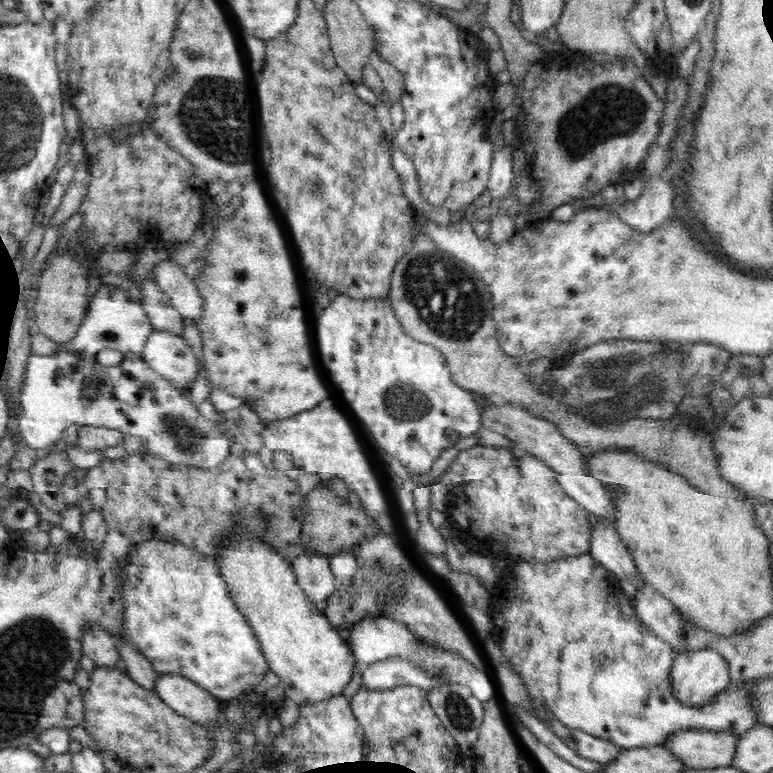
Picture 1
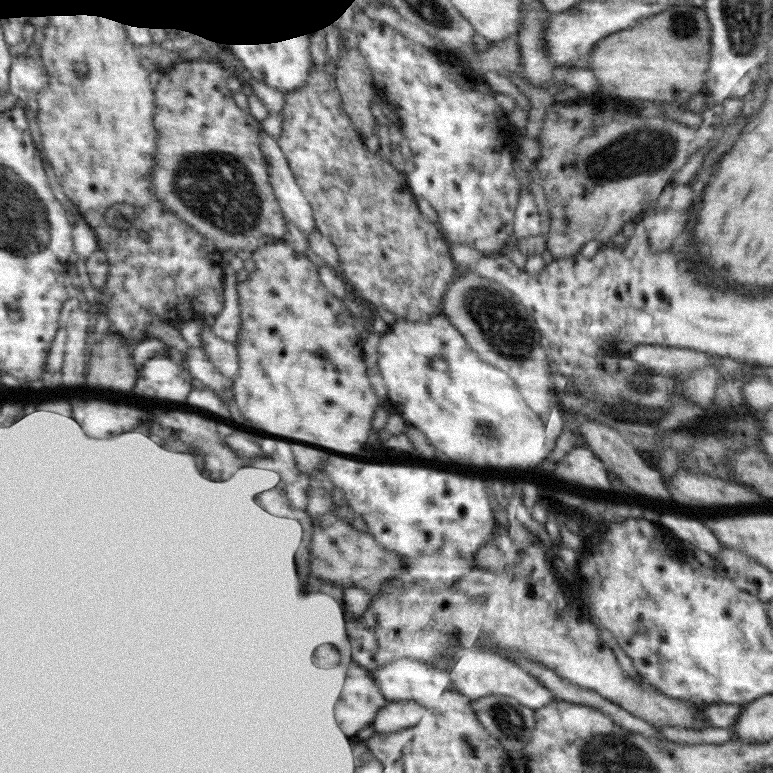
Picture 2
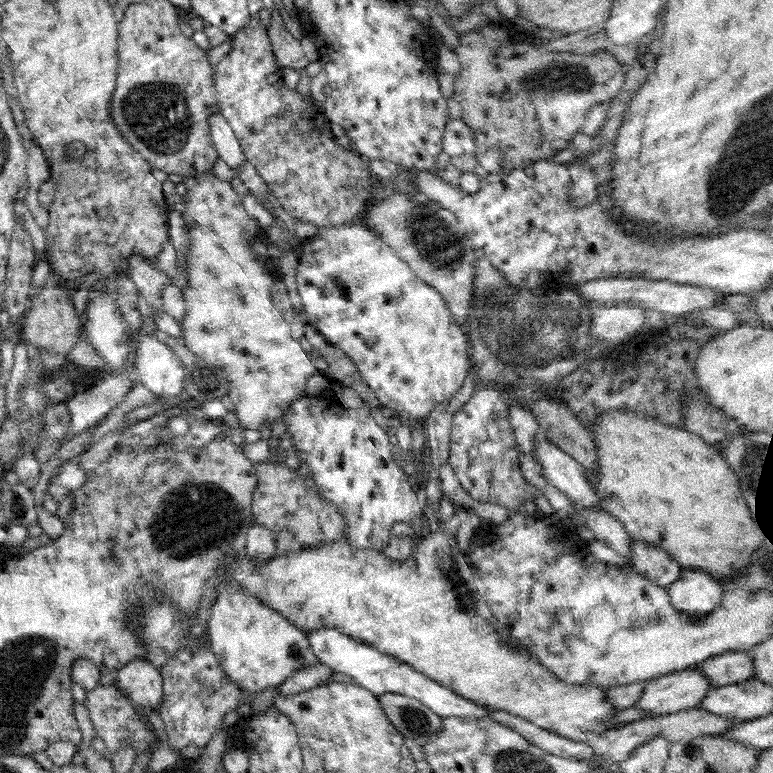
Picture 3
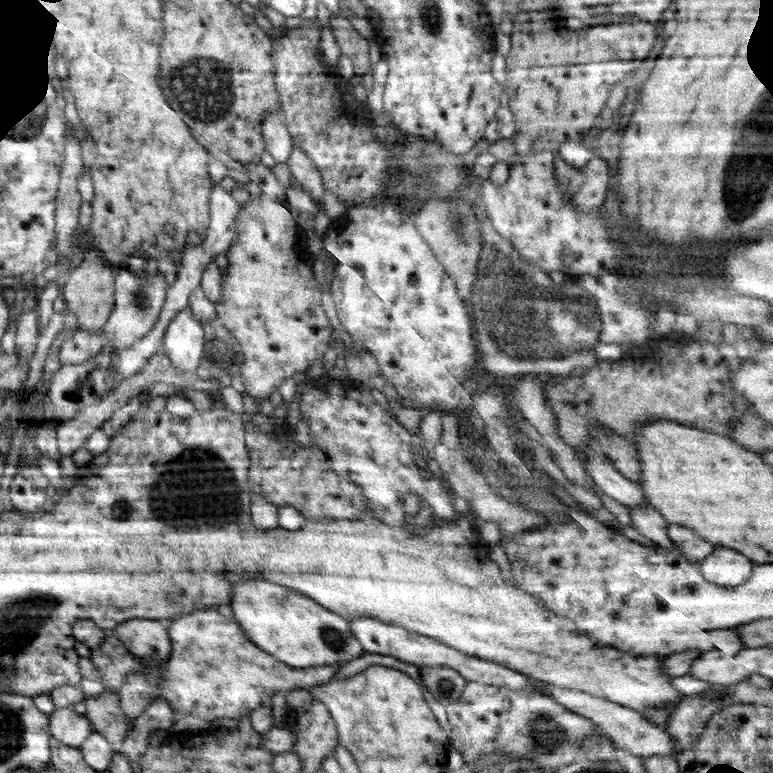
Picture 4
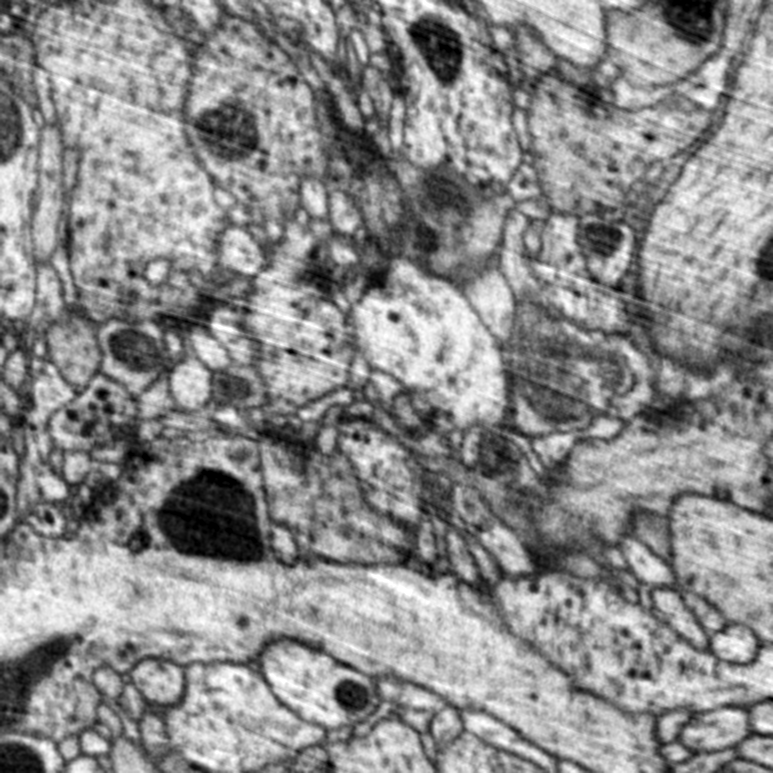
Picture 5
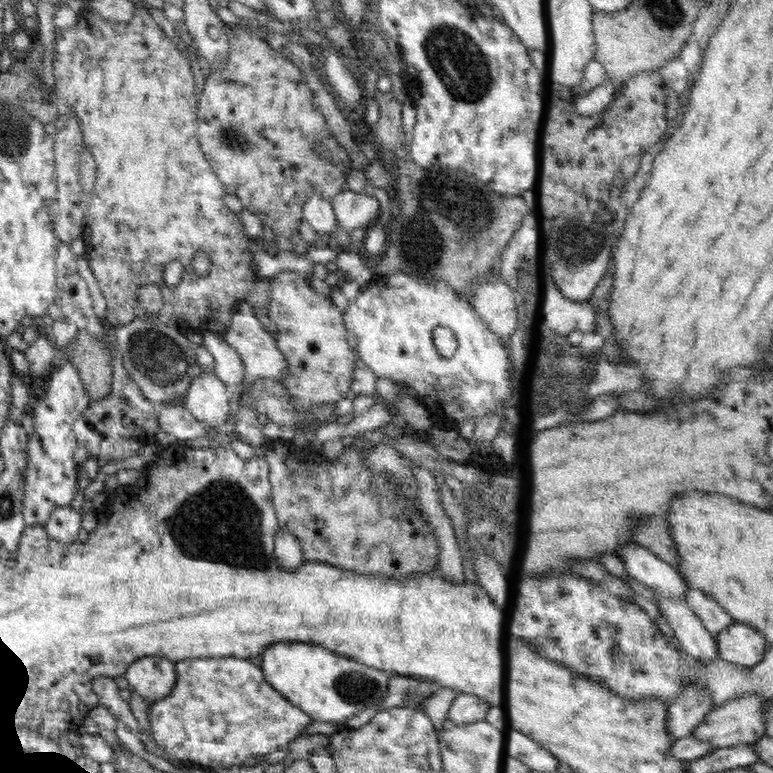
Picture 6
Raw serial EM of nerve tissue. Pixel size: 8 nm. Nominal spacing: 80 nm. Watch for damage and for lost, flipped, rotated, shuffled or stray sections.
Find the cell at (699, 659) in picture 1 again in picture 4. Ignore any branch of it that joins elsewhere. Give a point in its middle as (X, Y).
(726, 567)

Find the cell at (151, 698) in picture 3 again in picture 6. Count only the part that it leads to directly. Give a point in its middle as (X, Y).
(152, 676)

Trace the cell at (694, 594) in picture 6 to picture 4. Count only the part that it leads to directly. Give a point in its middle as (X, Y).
(691, 545)

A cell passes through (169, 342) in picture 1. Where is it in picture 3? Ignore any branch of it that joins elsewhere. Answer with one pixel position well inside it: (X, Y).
(159, 370)

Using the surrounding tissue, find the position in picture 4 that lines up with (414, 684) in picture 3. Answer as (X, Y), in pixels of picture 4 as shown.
(442, 656)

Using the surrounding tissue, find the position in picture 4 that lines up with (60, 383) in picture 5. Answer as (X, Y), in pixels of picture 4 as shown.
(71, 338)

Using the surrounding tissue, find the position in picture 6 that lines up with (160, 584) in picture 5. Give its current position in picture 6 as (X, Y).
(164, 588)

